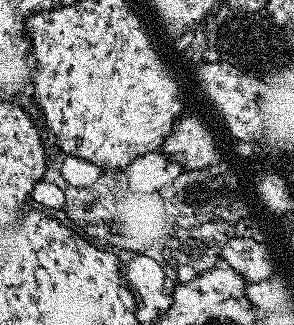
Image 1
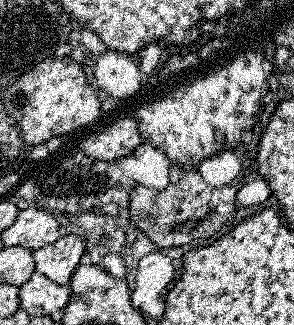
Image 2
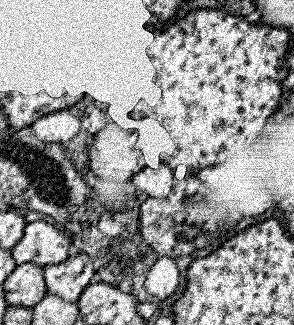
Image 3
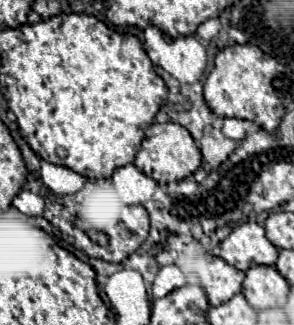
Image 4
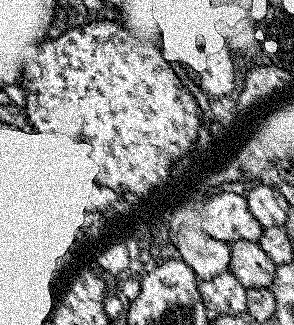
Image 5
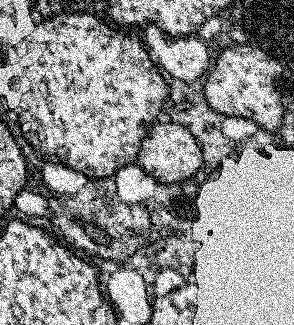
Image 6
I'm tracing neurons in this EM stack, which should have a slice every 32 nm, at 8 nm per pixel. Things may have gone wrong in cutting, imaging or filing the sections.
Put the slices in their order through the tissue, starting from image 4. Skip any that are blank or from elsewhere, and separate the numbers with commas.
4, 6, 2, 1, 3, 5

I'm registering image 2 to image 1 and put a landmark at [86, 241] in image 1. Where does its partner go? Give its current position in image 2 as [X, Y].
[215, 240]

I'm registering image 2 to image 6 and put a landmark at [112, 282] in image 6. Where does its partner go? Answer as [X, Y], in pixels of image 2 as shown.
[171, 267]

